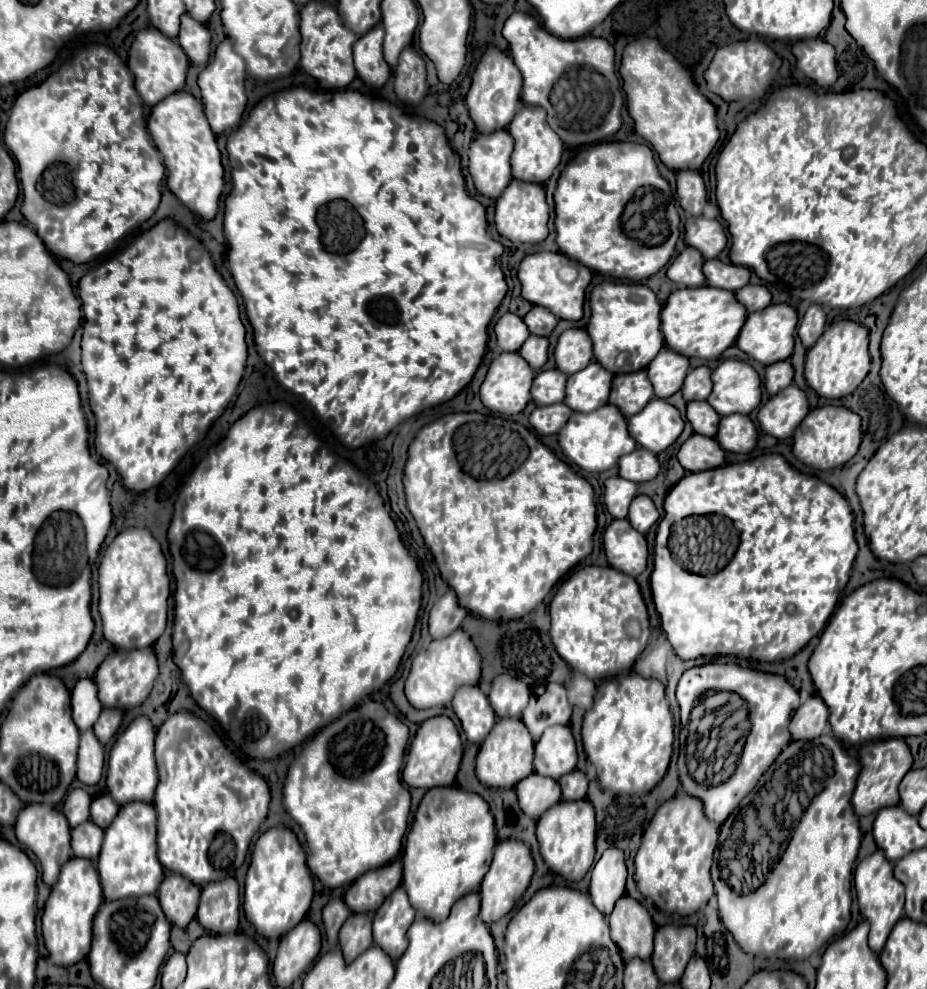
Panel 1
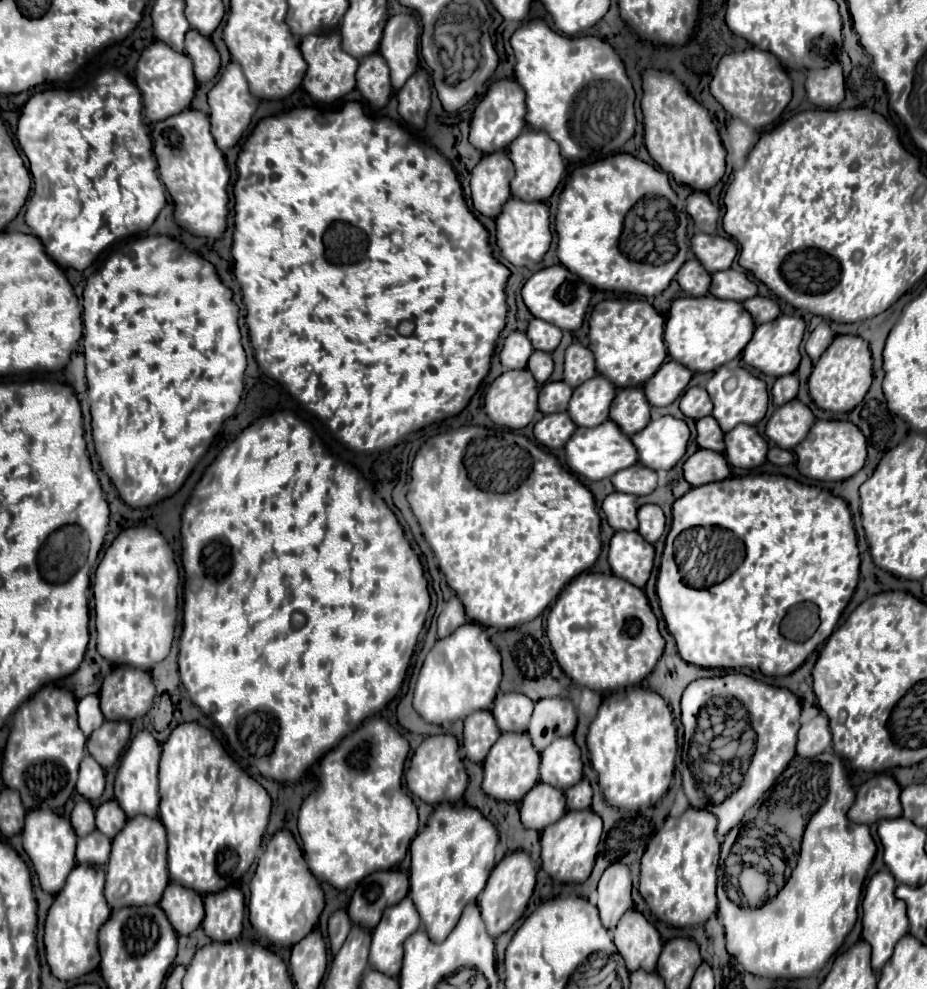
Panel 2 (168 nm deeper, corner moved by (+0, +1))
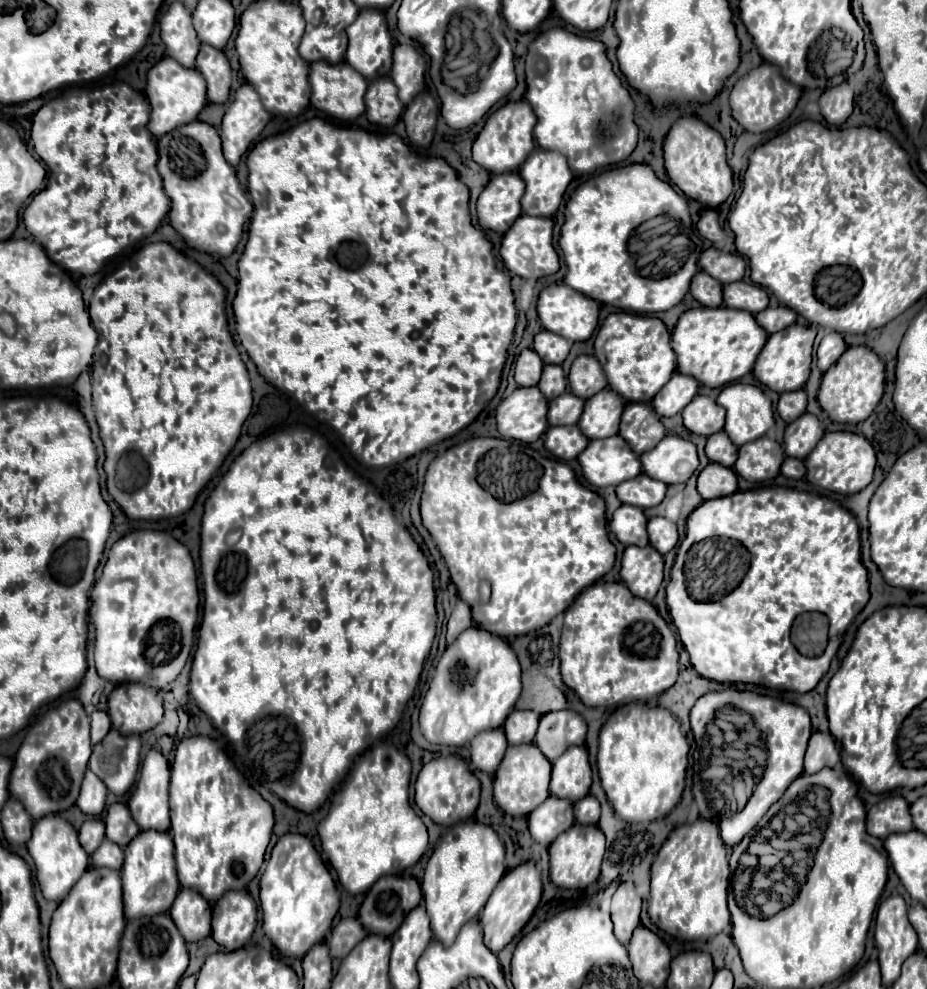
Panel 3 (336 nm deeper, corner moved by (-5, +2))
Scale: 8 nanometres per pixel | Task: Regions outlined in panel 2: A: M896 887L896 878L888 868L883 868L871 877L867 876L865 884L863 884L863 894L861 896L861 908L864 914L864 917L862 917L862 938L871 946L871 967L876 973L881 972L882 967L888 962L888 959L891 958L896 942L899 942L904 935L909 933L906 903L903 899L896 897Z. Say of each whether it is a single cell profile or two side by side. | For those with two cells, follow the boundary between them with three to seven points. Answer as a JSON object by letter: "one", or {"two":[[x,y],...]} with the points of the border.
{"A":"one"}

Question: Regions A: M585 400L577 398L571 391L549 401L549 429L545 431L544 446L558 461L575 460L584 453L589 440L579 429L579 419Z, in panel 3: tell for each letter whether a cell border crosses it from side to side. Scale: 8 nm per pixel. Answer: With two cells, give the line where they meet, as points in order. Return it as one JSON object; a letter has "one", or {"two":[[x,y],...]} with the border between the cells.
{"A":{"two":[[577,425],[554,425],[550,427]]}}

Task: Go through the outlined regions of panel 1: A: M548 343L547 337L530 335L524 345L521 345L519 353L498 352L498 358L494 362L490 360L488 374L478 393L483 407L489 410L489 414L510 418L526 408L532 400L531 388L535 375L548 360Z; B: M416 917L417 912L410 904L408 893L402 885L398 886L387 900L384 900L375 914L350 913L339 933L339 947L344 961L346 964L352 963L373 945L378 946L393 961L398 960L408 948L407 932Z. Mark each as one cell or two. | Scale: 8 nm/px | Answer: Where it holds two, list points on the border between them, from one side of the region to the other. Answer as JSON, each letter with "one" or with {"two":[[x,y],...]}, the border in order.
{"A":{"two":[[519,353],[527,363],[536,373]]},"B":{"two":[[373,914],[371,924],[373,944]]}}

